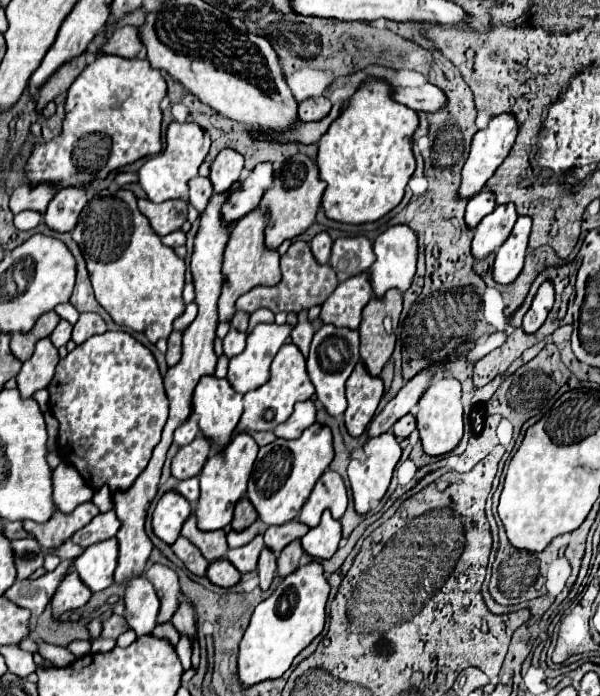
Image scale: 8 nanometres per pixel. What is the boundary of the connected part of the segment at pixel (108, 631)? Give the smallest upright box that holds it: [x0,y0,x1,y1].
[99,614,129,640]

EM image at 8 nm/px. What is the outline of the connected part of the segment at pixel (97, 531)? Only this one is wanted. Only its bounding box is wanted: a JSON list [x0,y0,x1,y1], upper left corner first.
[73,510,121,548]

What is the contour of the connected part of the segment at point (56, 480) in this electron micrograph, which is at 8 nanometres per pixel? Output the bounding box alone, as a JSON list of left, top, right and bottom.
[53,462,93,512]

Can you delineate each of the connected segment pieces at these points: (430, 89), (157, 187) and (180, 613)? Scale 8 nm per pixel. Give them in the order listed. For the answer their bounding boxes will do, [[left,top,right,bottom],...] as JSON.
[[395,84,445,112],[139,122,213,212],[171,600,195,638]]

